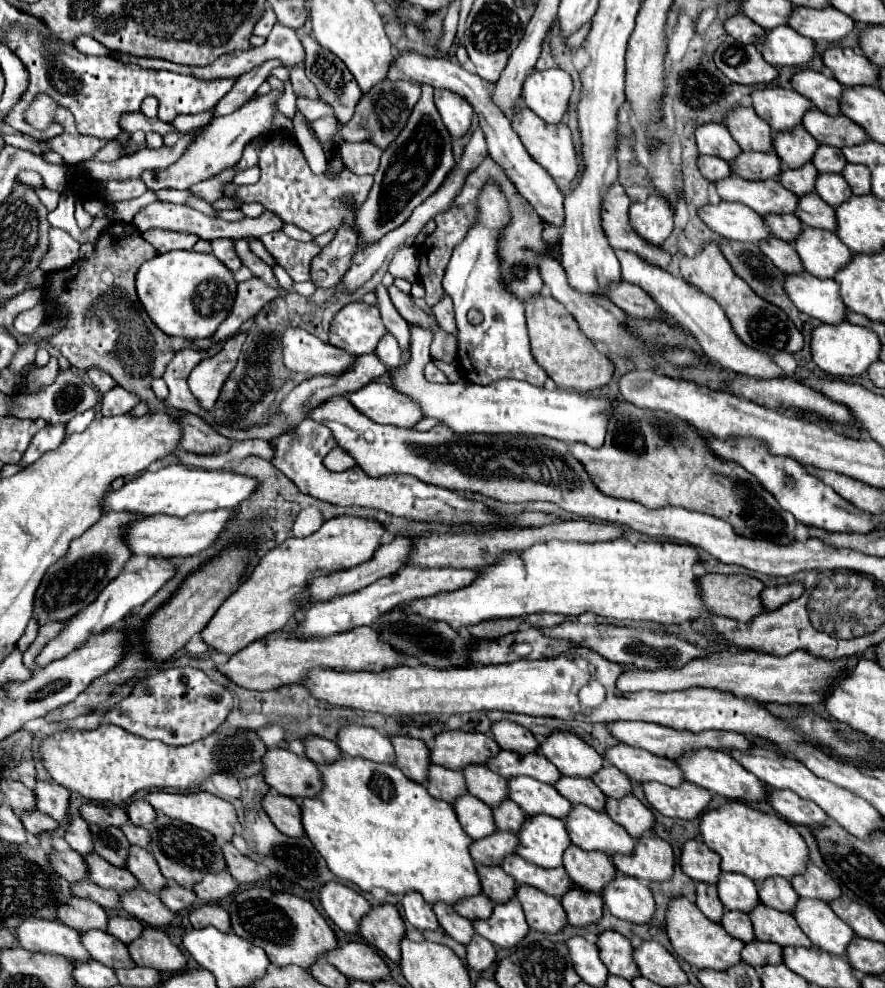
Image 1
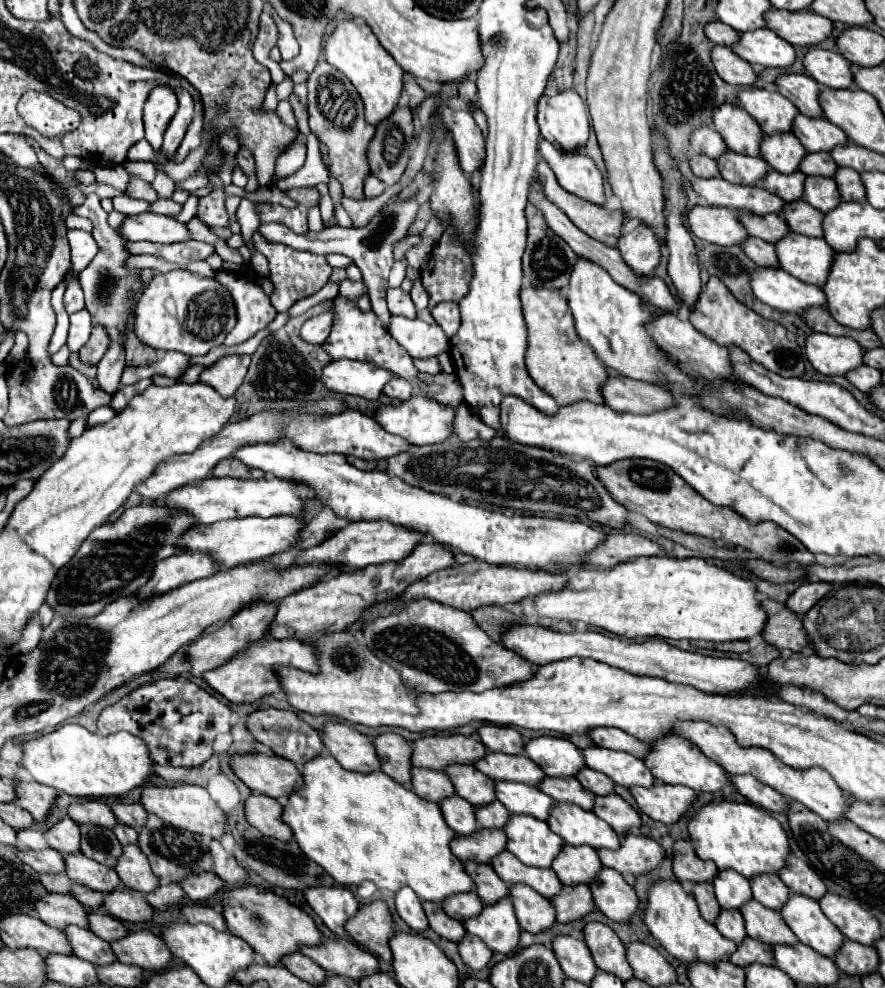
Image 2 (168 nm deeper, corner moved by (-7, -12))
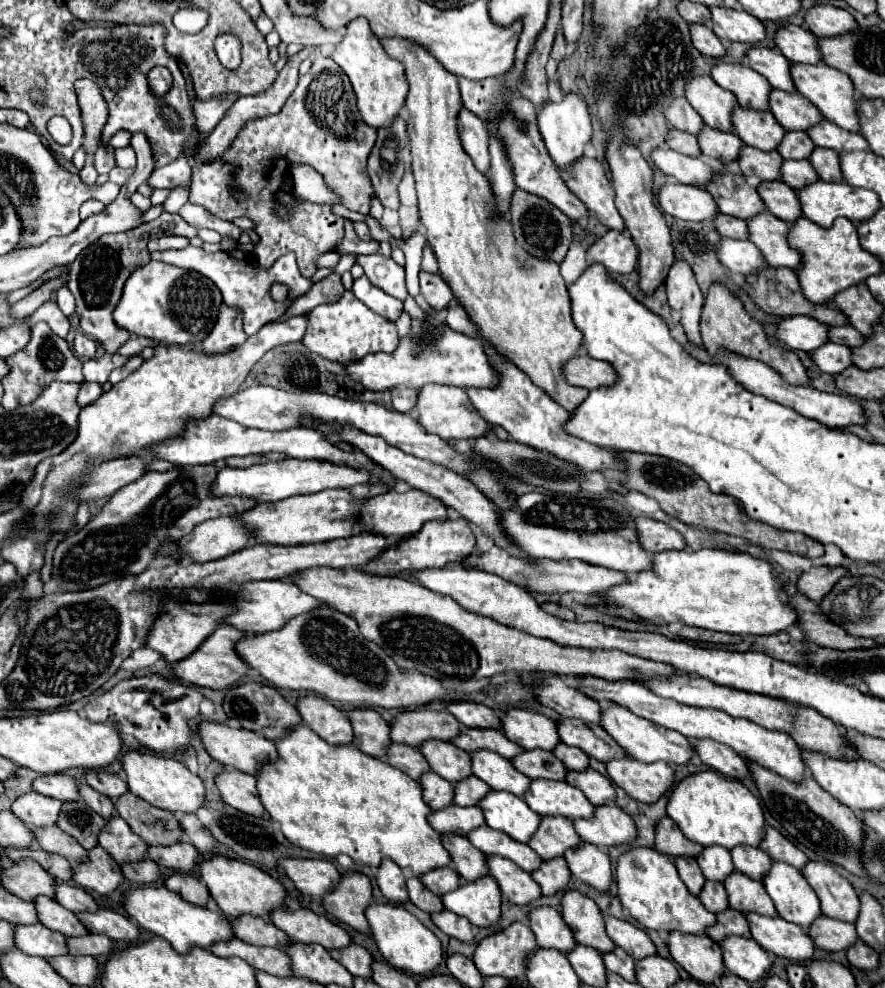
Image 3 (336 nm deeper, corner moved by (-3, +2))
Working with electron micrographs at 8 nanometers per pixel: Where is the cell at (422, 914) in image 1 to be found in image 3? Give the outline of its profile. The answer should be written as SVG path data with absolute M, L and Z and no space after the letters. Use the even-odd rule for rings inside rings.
M382 860L382 864L378 866L376 872L376 882L380 892L394 904L406 902L408 900L408 890L406 890L406 880L400 872L400 868L396 868L396 864L392 864L392 860Z

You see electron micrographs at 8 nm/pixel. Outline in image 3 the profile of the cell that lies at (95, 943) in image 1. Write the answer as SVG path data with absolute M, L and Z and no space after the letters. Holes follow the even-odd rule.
M36 896L34 898L34 906L36 906L36 914L40 924L44 924L50 930L56 930L64 936L84 936L84 932L88 932L74 916L74 912L68 912L64 906L56 904L56 900L48 898L48 896Z

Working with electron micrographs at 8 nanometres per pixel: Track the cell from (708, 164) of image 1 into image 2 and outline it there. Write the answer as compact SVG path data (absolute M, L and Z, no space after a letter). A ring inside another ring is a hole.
M692 154L692 156L690 156L690 166L692 166L692 172L694 172L698 178L718 178L718 176L720 176L720 170L718 170L716 160L712 160L712 158L708 158L708 156Z

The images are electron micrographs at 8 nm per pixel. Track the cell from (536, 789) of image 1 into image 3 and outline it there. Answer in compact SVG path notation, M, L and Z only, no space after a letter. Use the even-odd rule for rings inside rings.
M478 750L472 752L472 774L484 780L492 790L506 790L516 796L524 796L530 786L530 778L512 768L512 762L496 752Z

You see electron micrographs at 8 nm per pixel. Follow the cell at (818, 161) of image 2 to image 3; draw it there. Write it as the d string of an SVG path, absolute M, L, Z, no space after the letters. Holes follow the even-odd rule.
M786 132L780 146L776 148L782 158L802 160L808 158L808 152L812 150L812 140L808 140L806 132Z

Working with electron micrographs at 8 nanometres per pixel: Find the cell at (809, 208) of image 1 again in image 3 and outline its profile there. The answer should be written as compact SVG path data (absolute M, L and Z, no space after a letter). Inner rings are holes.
M772 180L772 182L762 182L756 190L768 212L774 214L776 218L792 224L796 218L802 216L798 196L792 188L788 188L788 184L780 180Z

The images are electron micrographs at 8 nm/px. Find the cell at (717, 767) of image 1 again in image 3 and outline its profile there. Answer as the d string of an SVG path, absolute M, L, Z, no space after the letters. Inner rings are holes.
M608 704L606 708L602 706L600 726L618 742L618 746L630 758L640 760L640 762L658 762L658 760L664 760L668 764L686 764L694 756L694 750L692 750L688 738L684 738L678 732L672 732L668 728L660 728L658 724L652 724L650 720L632 716L632 712L628 712L626 708L620 708L616 704Z

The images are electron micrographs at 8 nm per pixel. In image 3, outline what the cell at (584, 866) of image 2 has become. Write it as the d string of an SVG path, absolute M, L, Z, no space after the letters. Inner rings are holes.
M544 816L540 820L540 828L528 840L528 846L542 860L564 856L568 848L574 848L578 844L580 844L580 836L576 836L572 822L562 816Z

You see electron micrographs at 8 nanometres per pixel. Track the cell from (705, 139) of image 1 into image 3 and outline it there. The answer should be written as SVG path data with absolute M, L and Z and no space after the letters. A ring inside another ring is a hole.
M674 98L672 104L664 110L664 116L672 128L678 128L690 134L696 134L704 126L700 116L696 116L696 110L684 98Z

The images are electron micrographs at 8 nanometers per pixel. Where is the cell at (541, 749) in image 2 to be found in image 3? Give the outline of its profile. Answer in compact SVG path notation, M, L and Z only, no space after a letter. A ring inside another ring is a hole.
M508 708L502 716L502 730L508 740L520 744L524 750L552 750L560 738L556 732L556 722L526 708Z

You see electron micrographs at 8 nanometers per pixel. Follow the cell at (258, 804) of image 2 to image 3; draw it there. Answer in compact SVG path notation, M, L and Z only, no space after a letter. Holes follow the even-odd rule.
M224 770L214 778L224 804L254 816L264 816L264 806L256 796L256 778L238 770Z

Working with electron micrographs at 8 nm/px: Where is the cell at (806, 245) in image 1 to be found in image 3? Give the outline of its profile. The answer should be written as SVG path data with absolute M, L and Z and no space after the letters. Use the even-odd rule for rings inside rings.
M762 212L746 220L748 224L748 240L756 244L768 266L786 266L786 268L800 268L800 256L788 246L786 234L788 224L780 218L772 216L770 212Z

